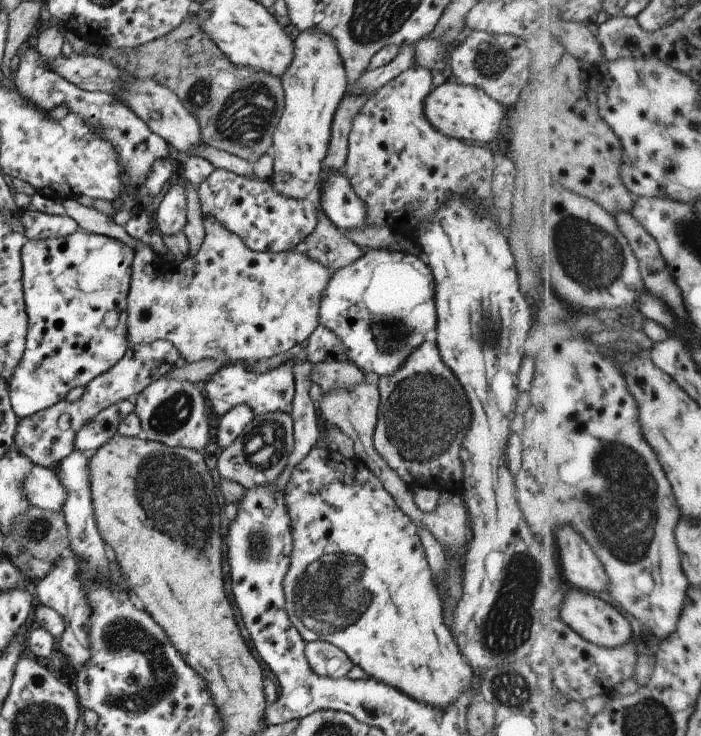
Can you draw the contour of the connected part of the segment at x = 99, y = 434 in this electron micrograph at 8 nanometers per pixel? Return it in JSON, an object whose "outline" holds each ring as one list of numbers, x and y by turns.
{"outline":[[133,399,120,401,96,414,88,424,84,424,78,430,74,438,74,450,82,450,85,453,98,450,102,444,118,433,118,424,130,412,135,412]]}

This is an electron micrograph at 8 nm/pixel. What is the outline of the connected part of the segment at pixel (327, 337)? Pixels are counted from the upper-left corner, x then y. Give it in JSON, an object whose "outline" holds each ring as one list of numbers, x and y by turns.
{"outline":[[318,325,318,328,312,332,308,338,308,360,314,364,319,362,341,362,348,363,348,356,346,356,346,348,340,342,340,338]]}

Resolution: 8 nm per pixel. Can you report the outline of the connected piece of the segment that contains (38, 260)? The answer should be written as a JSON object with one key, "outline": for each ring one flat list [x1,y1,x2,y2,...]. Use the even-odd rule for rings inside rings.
{"outline":[[80,229,65,237,34,239,24,243,21,248,22,286,28,330,24,356,12,372,9,382,10,404,19,419,66,400,72,388,90,384,99,374,108,372,126,354,130,345,127,334,127,298,134,255,134,249,119,240,88,234],[110,310,118,314,114,328,104,324,104,314]]}

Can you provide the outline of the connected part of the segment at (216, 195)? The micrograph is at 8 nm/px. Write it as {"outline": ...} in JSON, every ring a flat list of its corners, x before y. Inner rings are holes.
{"outline":[[215,168,197,186,196,194,202,214,220,222,226,230,239,234,250,250,273,253,294,250,318,224,319,204,313,196,298,200,282,196,272,188,270,181,256,176,246,178,231,170]]}

